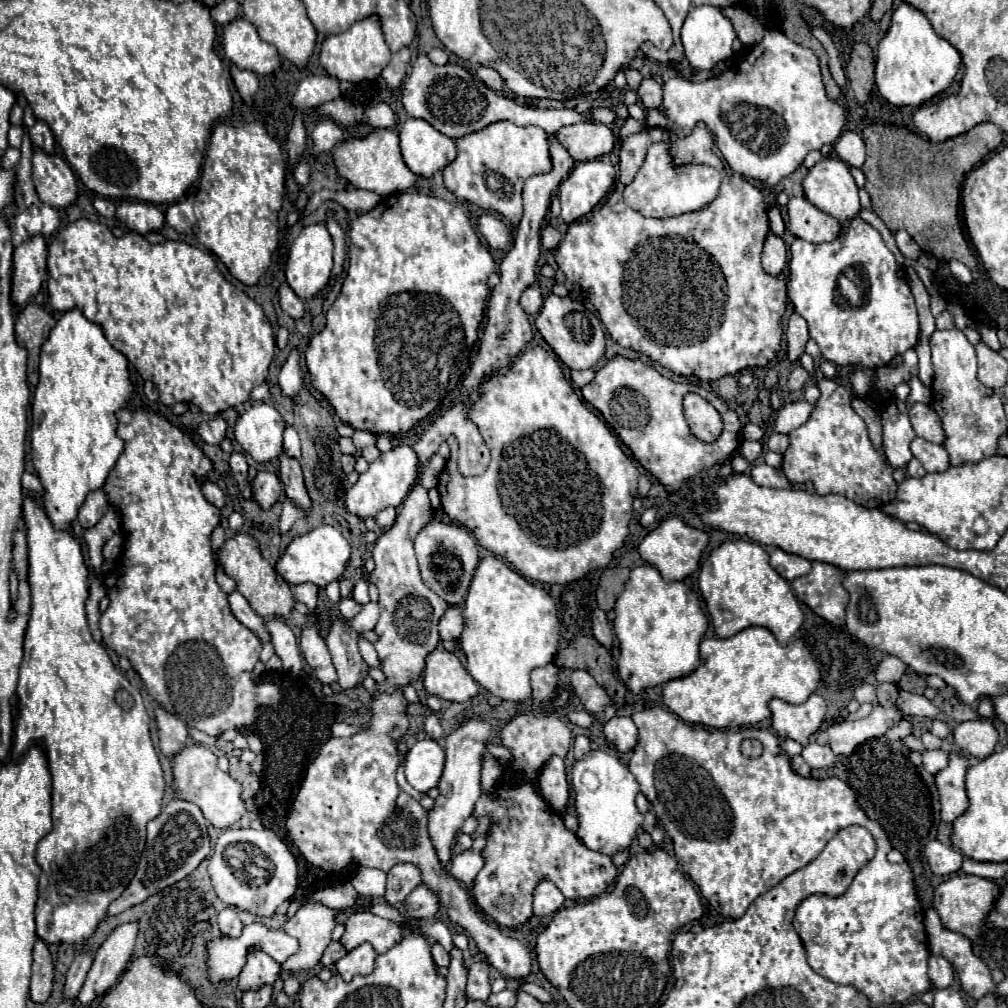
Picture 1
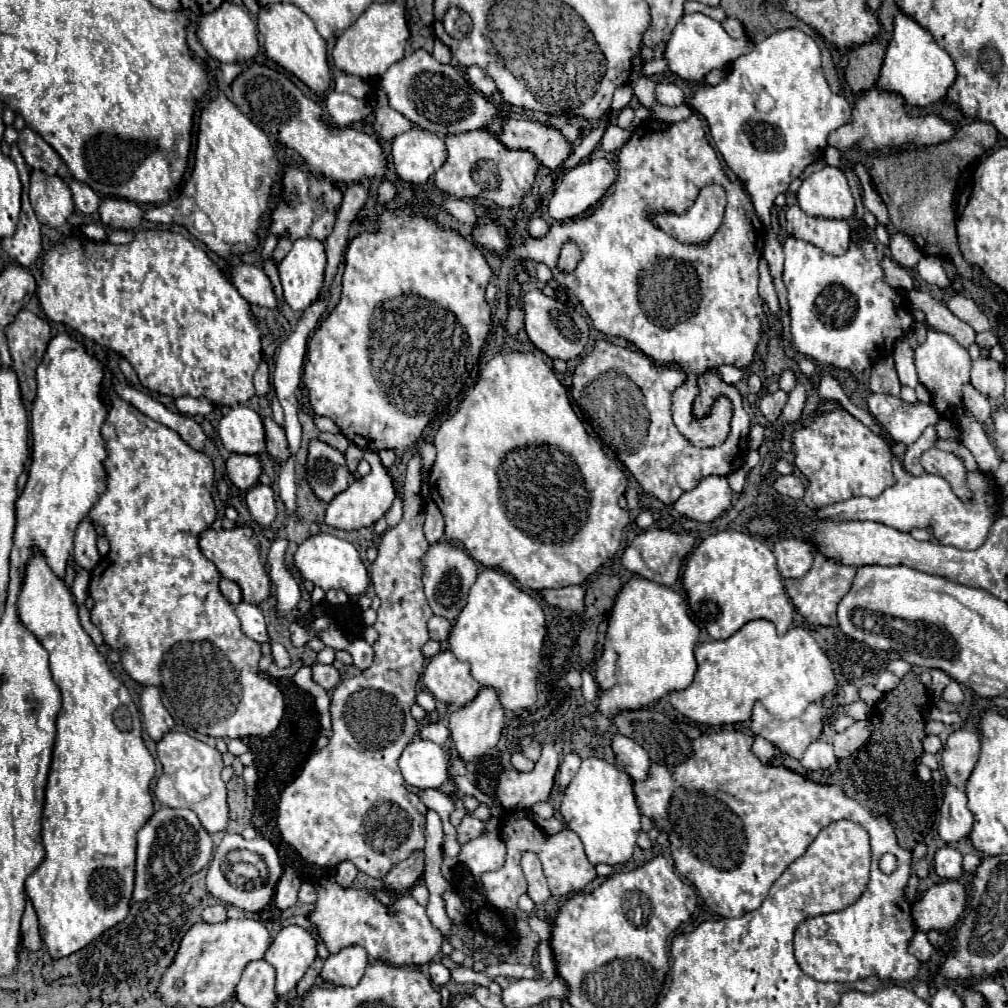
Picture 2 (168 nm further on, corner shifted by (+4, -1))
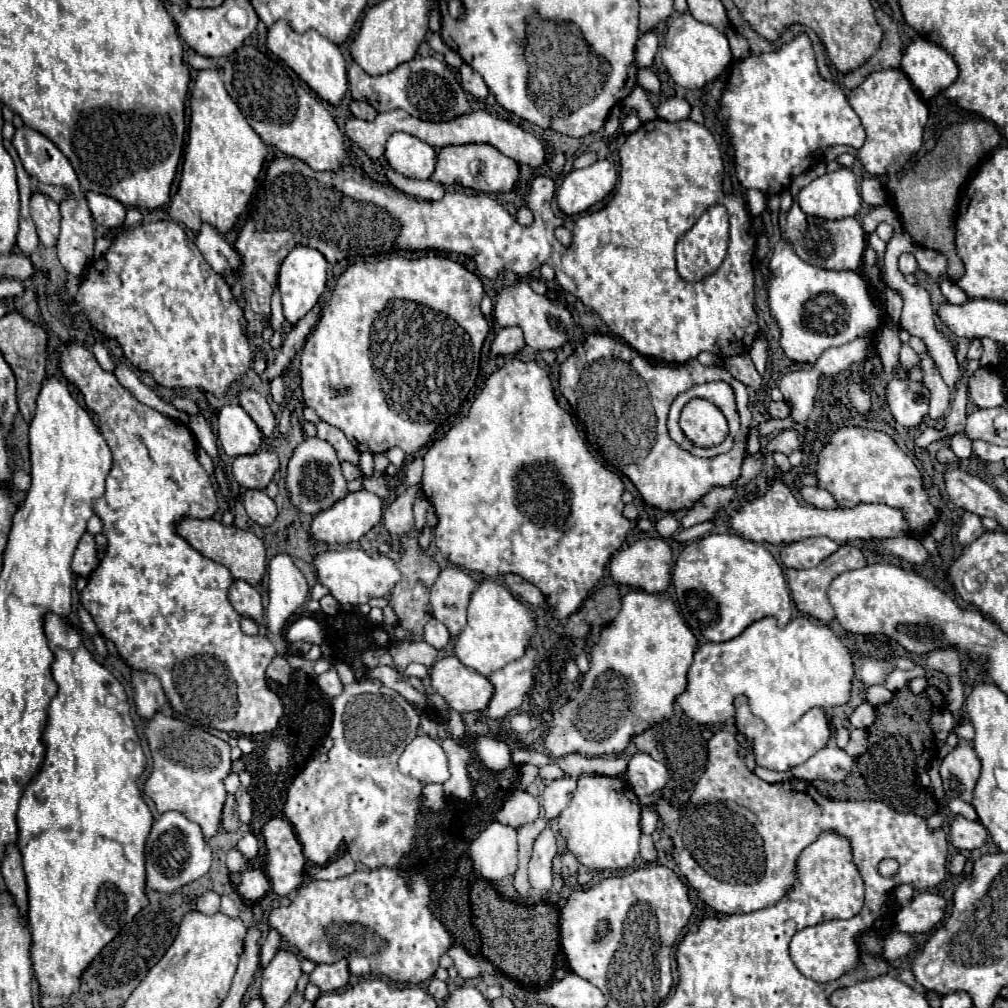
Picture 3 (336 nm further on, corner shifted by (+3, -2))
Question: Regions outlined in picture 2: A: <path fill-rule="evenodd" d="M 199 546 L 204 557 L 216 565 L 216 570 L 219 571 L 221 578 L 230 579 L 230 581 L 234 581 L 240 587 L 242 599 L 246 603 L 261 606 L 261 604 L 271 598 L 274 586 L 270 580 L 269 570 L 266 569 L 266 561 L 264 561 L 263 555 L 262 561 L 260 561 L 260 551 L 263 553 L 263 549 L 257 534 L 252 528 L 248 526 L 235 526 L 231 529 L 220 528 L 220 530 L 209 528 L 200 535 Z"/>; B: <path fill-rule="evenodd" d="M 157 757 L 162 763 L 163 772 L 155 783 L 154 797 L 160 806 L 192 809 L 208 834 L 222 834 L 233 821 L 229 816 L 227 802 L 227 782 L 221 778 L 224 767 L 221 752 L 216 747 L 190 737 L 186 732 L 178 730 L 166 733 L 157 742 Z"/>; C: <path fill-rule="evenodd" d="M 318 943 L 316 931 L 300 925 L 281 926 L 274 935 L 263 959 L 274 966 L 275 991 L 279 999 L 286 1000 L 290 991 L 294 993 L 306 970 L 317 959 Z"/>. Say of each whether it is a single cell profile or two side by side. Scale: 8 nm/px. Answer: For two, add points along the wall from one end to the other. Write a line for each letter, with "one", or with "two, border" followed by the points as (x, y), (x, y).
A: one
B: one
C: one

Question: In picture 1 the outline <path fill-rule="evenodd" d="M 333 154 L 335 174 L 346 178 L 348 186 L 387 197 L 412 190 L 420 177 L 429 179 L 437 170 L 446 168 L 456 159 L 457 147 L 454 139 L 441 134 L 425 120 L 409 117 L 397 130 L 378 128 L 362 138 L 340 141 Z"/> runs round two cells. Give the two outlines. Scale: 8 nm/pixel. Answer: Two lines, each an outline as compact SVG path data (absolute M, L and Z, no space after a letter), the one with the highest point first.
M409 117L399 124L397 133L402 159L419 178L429 179L456 159L454 139L441 134L425 120Z
M373 129L362 138L350 138L340 141L333 153L336 176L346 178L348 186L355 189L375 192L378 196L387 197L393 193L409 191L415 188L419 177L412 173L402 159L399 136L395 129Z

